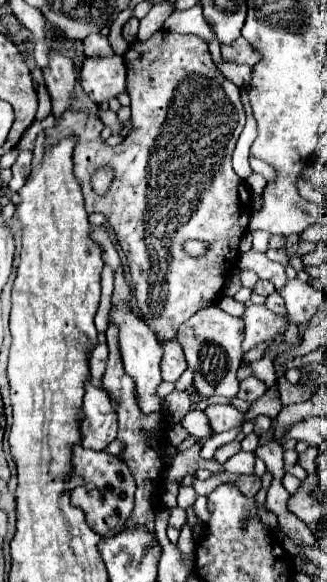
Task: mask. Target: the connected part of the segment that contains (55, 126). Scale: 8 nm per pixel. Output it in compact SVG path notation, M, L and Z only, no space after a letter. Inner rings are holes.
M160 29L146 41L132 41L124 53L124 63L128 69L126 91L130 95L134 133L120 145L114 149L102 149L100 125L86 125L84 111L66 111L58 119L48 115L44 121L32 123L24 131L18 147L32 151L38 131L46 131L50 139L62 139L62 135L70 135L70 131L78 135L78 147L74 147L74 171L78 179L82 179L86 211L106 215L108 223L116 231L118 243L128 259L138 313L156 333L158 341L166 343L176 337L178 327L190 315L194 315L198 309L218 303L226 277L238 267L238 245L248 229L252 195L248 185L232 169L232 151L244 129L246 115L240 103L240 89L234 83L228 83L222 71L214 65L208 45L196 35ZM102 167L112 169L114 181L104 195L98 195L94 193L90 179ZM186 239L210 243L208 253L196 259L188 257L182 251L182 243Z

